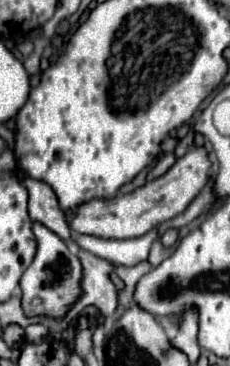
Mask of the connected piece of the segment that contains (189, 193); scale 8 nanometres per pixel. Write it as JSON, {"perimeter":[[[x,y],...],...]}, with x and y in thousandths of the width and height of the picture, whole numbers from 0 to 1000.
{"perimeter":[[[843,396],[739,456],[730,473],[635,500],[626,511],[600,511],[591,522],[557,533],[513,533],[496,544],[409,544],[348,560],[330,593],[304,604],[304,620],[339,637],[443,637],[443,648],[609,648],[704,604],[730,604],[791,582],[904,500],[913,456],[922,440],[904,402]]]}

